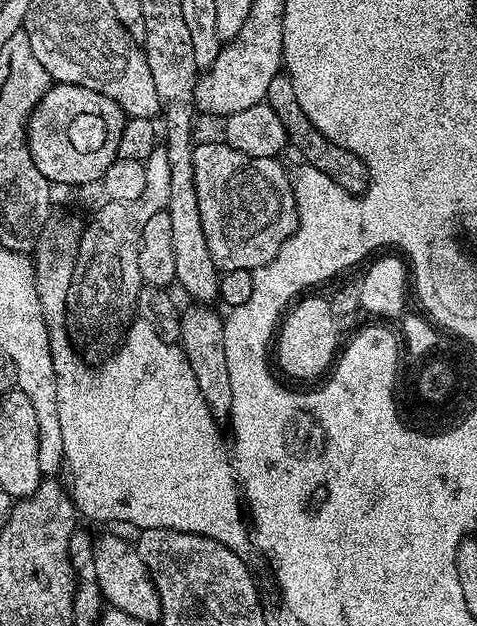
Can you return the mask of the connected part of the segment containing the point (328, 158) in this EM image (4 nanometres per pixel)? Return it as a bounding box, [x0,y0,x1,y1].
[264,72,370,196]

